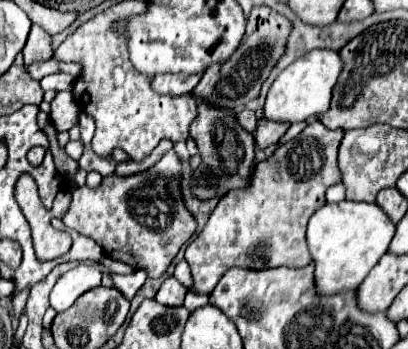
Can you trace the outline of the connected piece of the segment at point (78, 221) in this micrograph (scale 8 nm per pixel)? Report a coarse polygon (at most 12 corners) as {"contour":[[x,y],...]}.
{"contour":[[179,158],[75,188],[63,224],[167,270],[197,228]]}

